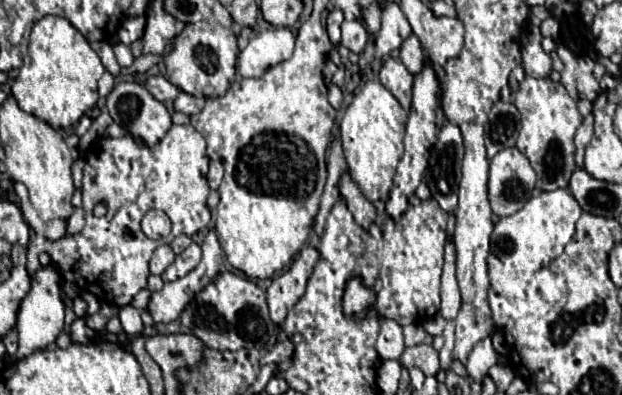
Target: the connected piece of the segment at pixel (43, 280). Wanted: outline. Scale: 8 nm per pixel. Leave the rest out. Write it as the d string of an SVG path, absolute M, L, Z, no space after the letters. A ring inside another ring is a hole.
M42 266L32 274L32 288L20 304L18 312L18 352L16 358L26 358L38 350L50 346L64 328L64 302L62 302L62 288L60 288L60 274L53 266Z

